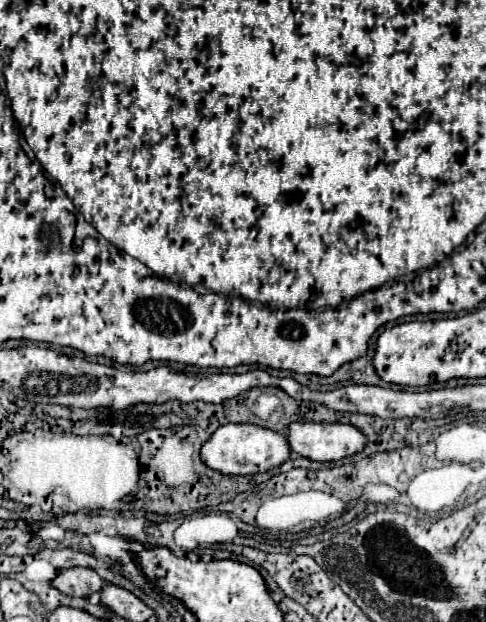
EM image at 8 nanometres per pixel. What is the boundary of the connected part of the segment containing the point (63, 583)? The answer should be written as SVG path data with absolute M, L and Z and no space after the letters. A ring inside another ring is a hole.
M85 567L61 569L51 579L51 587L69 597L89 597L91 593L97 593L103 585L105 581L95 571Z

